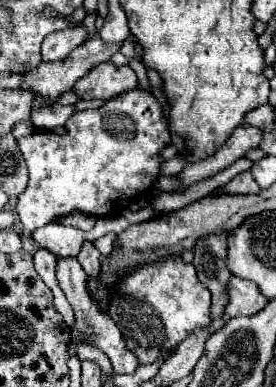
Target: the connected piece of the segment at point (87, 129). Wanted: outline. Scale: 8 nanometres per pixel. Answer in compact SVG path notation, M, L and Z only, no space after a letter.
M141 88L119 94L117 98L107 100L97 110L75 112L65 122L65 126L67 136L63 138L53 132L37 130L17 140L19 150L29 168L29 184L17 202L17 216L27 232L33 232L49 222L55 222L55 218L71 212L83 212L99 218L109 216L111 212L119 214L127 206L127 202L131 202L131 198L149 192L149 188L155 184L157 170L161 164L159 152L171 140L159 100L151 92Z

